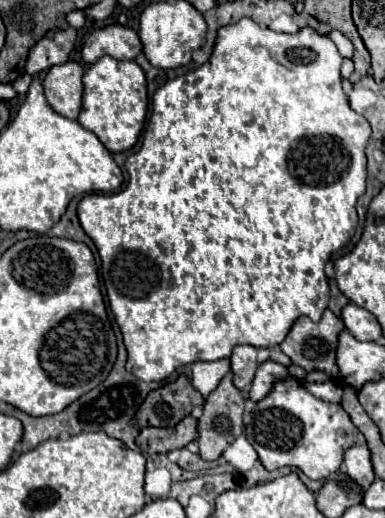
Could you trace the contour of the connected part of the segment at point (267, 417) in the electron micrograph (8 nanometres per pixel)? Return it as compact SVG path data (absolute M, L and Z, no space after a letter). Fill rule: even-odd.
M285 377L275 381L271 393L257 401L251 425L247 425L247 441L251 441L259 461L269 471L289 465L301 469L309 479L325 479L339 469L343 451L353 445L363 445L365 437L341 405L325 403L311 395L301 381Z

